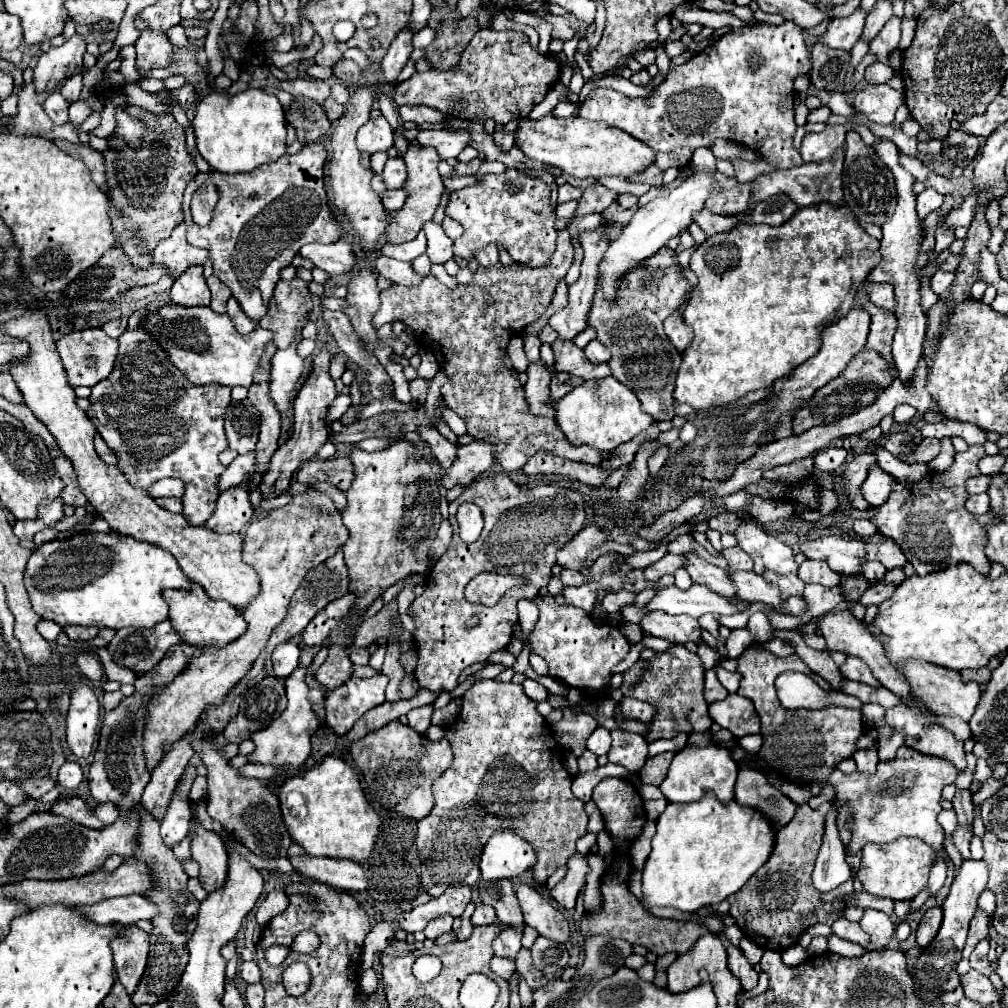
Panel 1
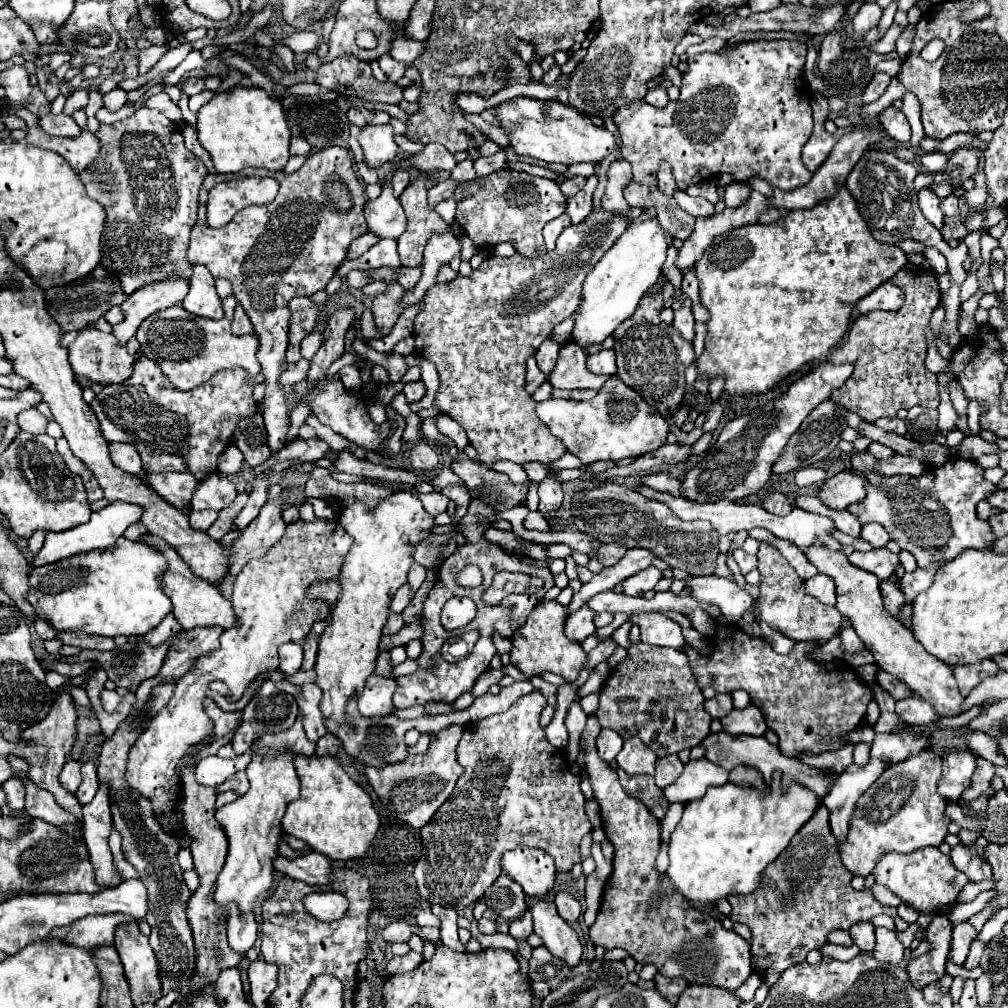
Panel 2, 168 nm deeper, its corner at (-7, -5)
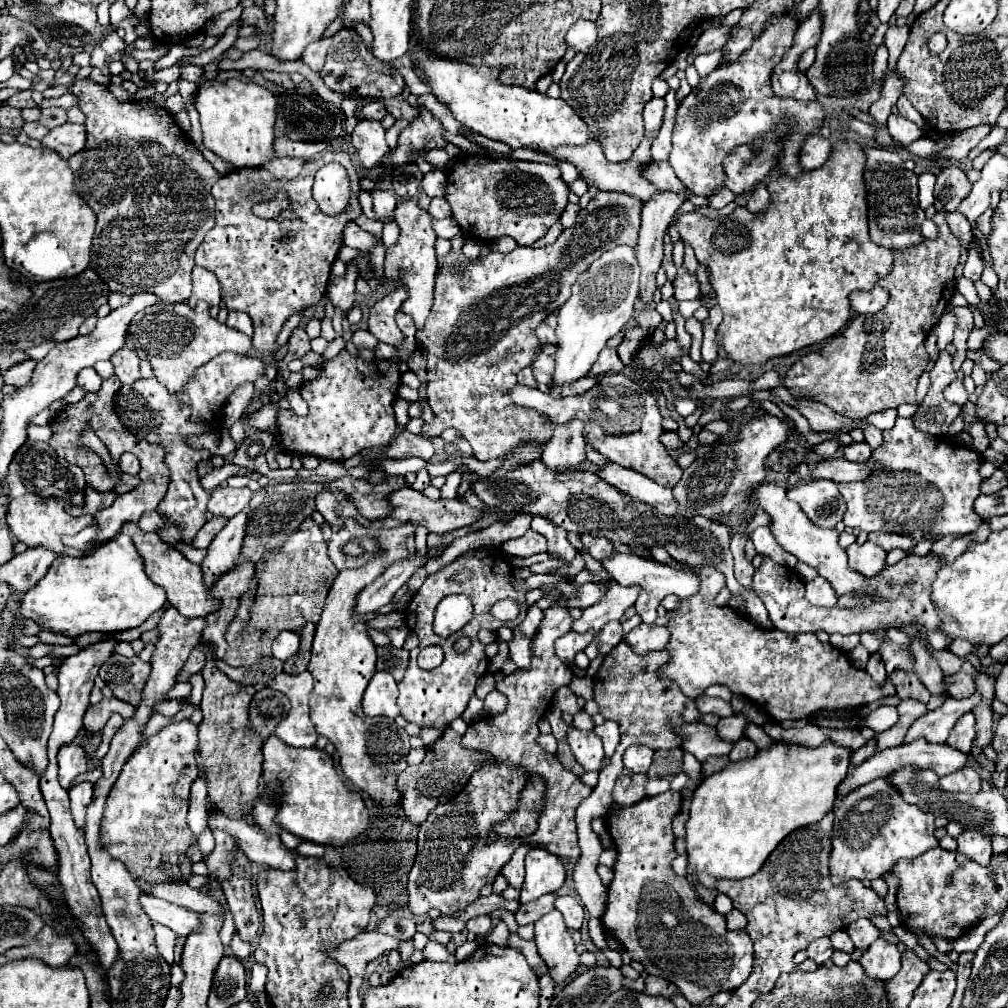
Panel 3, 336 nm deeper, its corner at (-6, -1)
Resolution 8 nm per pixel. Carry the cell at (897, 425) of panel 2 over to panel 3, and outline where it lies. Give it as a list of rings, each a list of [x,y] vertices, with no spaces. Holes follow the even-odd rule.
[[[896,419],[896,425],[888,431],[884,431],[884,443],[872,453],[872,459],[878,459],[876,471],[860,483],[842,483],[840,493],[846,501],[846,515],[844,525],[850,529],[860,531],[890,531],[900,535],[910,535],[916,539],[916,543],[926,539],[942,539],[946,535],[968,535],[974,533],[982,519],[974,511],[974,499],[980,495],[980,483],[982,477],[978,473],[980,465],[984,463],[984,457],[976,451],[970,451],[966,447],[958,445],[944,445],[938,447],[942,439],[932,437],[928,433],[918,431],[912,425],[912,419]]]

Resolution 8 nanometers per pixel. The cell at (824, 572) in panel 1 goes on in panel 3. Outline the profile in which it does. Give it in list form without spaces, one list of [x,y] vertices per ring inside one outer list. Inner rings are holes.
[[[816,577],[814,581],[806,583],[806,599],[812,605],[820,605],[820,607],[834,607],[838,601],[832,585],[822,577]]]

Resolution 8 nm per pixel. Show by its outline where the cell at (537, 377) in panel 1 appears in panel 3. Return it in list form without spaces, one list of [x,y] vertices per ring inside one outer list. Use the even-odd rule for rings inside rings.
[[[548,315],[548,319],[536,329],[536,335],[540,339],[540,343],[550,343],[550,345],[556,345],[558,339],[556,339],[556,315]]]

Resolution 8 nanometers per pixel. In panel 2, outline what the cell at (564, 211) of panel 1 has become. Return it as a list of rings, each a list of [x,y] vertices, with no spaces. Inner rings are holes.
[[[565,213],[563,217],[557,217],[557,219],[553,219],[551,223],[547,223],[547,227],[543,229],[543,237],[545,237],[545,247],[547,247],[547,251],[551,251],[551,249],[555,247],[557,237],[559,237],[561,231],[563,231],[565,227],[569,227],[569,225],[571,225],[571,219],[569,219],[567,213]]]

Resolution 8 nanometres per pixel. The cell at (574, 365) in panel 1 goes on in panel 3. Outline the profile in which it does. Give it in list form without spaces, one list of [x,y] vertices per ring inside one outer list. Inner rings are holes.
[[[542,345],[542,353],[536,357],[532,363],[534,377],[540,385],[550,385],[554,383],[554,351],[556,347],[552,345]]]

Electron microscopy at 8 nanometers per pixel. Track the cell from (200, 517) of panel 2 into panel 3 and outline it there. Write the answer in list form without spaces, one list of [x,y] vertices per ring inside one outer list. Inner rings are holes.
[[[222,353],[214,357],[210,363],[200,367],[194,373],[192,383],[180,393],[166,391],[164,385],[160,385],[154,377],[150,379],[138,379],[132,385],[122,385],[114,397],[114,407],[120,423],[134,435],[146,439],[152,445],[160,445],[164,449],[164,463],[171,472],[168,493],[162,499],[162,511],[180,525],[184,531],[186,543],[192,541],[196,531],[206,523],[206,501],[208,491],[200,485],[197,465],[204,459],[210,459],[210,451],[206,449],[192,449],[188,445],[188,437],[196,433],[210,433],[220,431],[222,423],[222,411],[228,401],[228,397],[246,381],[256,381],[260,375],[264,375],[264,363],[260,357],[252,355],[234,355],[234,353]]]

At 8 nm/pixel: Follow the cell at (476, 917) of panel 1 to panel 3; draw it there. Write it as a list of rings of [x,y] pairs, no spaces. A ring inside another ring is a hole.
[[[480,915],[480,917],[474,917],[468,921],[468,931],[474,933],[474,935],[486,935],[490,929],[492,929],[492,921],[488,915]]]

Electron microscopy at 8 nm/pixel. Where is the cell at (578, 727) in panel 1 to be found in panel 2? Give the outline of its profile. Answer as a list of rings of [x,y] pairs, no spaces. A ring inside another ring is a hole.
[[[591,715],[587,721],[587,731],[585,731],[585,737],[587,737],[585,763],[587,763],[587,773],[591,777],[593,797],[597,799],[597,803],[601,807],[603,831],[615,847],[615,859],[613,859],[613,875],[605,883],[603,901],[601,901],[597,921],[589,929],[591,941],[595,945],[605,947],[605,949],[613,949],[613,947],[625,949],[637,963],[655,965],[663,977],[683,977],[689,985],[715,985],[715,987],[723,987],[723,989],[731,989],[731,991],[737,989],[751,975],[751,945],[743,937],[739,937],[735,931],[725,929],[711,915],[693,907],[689,899],[685,899],[683,895],[679,895],[675,891],[675,887],[671,887],[673,883],[667,879],[667,875],[663,875],[655,869],[655,857],[661,847],[659,819],[655,819],[655,815],[651,815],[649,809],[639,799],[633,799],[623,791],[623,787],[617,779],[617,773],[611,769],[611,765],[607,761],[603,761],[597,755],[595,739],[599,735],[599,731],[601,731],[601,725],[599,725],[597,717]]]

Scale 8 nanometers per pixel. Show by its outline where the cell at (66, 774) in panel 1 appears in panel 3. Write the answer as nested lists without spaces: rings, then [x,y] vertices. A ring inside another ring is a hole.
[[[66,745],[58,751],[58,781],[64,789],[68,789],[72,785],[72,781],[86,771],[86,753],[80,745]]]

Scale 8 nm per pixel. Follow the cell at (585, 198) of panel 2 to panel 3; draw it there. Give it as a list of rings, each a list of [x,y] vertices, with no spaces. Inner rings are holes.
[[[568,203],[568,205],[566,205],[566,209],[564,209],[564,213],[562,213],[562,217],[560,217],[562,225],[564,225],[564,227],[570,227],[570,225],[574,225],[574,219],[576,219],[578,211],[580,211],[580,207],[578,207],[578,205],[574,205],[574,203]]]

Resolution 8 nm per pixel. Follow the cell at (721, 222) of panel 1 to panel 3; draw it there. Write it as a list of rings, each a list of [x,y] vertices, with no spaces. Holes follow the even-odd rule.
[[[652,163],[652,165],[648,165],[648,177],[654,181],[654,185],[658,189],[678,191],[678,193],[688,195],[684,183],[680,183],[680,179],[672,173],[672,167],[668,163]]]

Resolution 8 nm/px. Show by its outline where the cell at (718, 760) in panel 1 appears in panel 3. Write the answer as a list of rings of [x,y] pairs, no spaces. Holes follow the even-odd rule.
[[[658,779],[658,781],[648,781],[646,783],[646,793],[652,797],[652,795],[660,795],[660,793],[666,793],[670,791],[670,783],[666,779]]]

